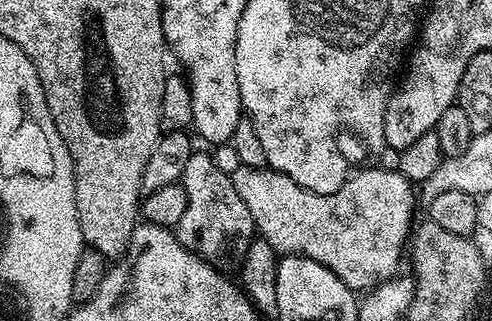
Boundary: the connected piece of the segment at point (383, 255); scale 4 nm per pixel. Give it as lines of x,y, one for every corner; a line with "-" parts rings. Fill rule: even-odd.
241,165
231,179
236,193
243,198
252,215
257,234
280,255
304,255
319,261
353,291
370,290
397,274
400,257
403,258
412,231
412,205
416,203
413,184
398,171
384,170
376,165
356,174
353,172
334,194
312,193
297,185
287,174
267,167

